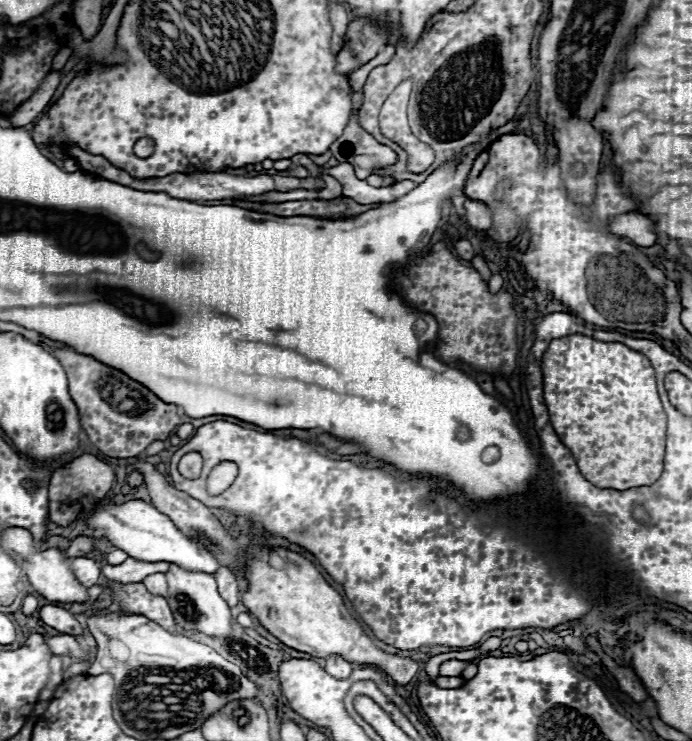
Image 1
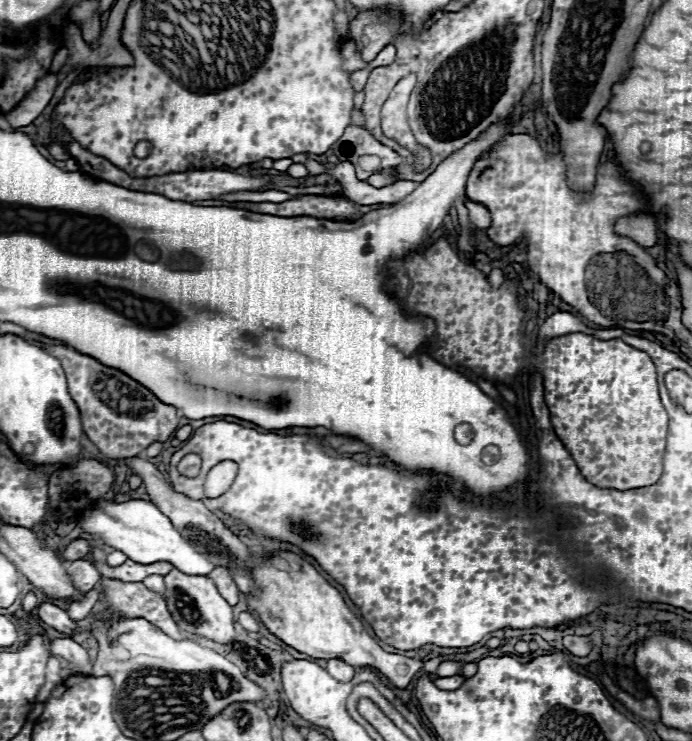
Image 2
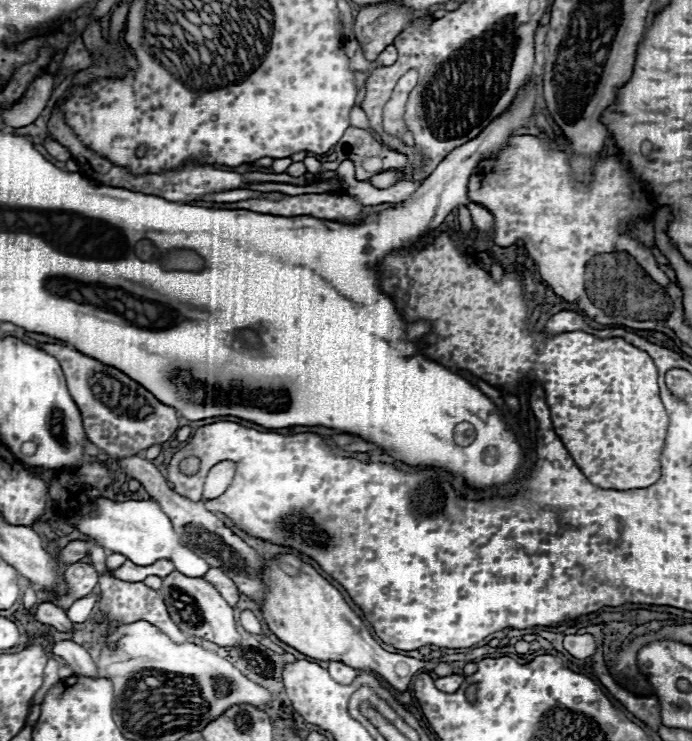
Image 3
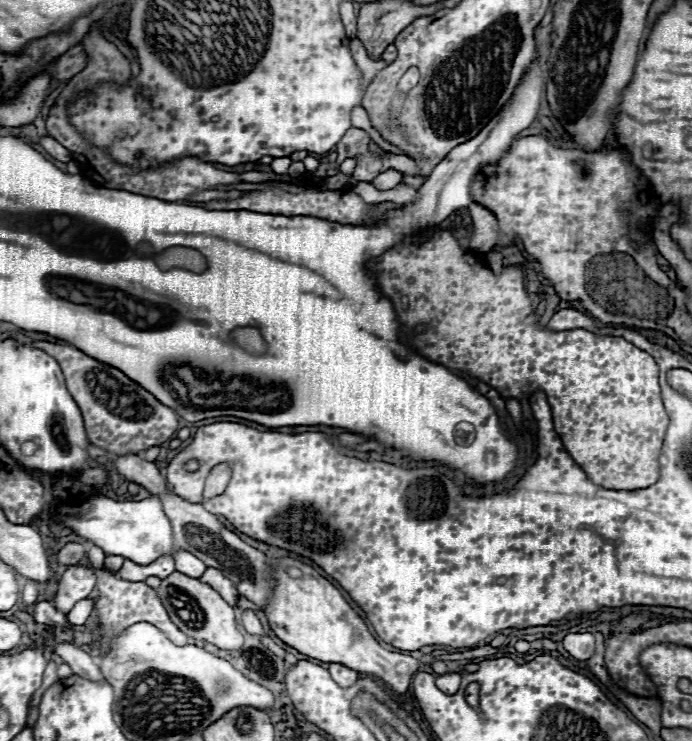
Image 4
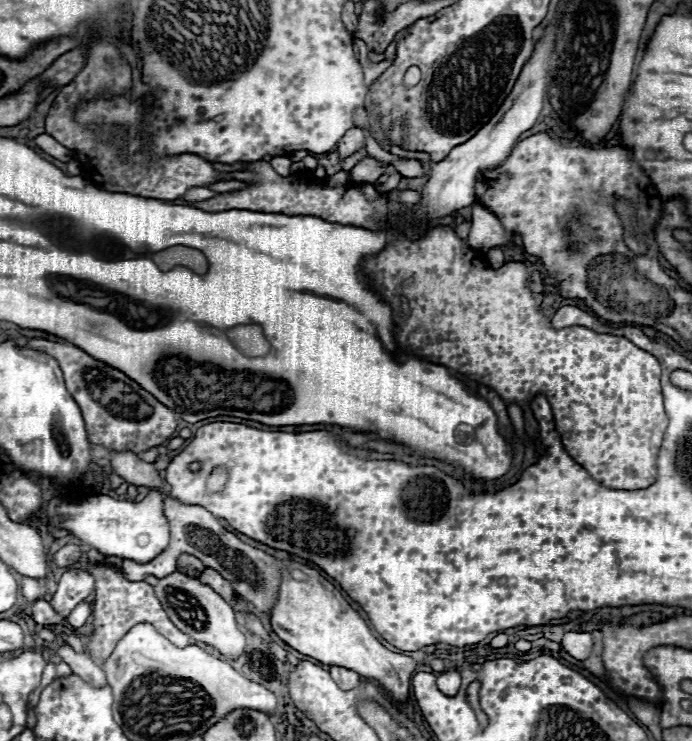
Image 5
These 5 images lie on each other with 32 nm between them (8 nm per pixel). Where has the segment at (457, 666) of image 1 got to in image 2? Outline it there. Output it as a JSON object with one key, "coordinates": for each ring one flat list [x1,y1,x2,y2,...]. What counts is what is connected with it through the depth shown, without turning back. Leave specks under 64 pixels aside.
{"coordinates":[[450,660,450,662,442,662,440,666,438,666,438,676,456,676,456,674,460,674,460,670,462,670,462,662,456,662,456,660]]}

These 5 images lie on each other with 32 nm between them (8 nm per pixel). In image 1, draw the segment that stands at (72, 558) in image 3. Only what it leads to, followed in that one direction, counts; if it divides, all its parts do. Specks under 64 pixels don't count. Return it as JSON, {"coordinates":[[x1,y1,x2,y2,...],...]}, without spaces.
{"coordinates":[[78,536,72,540,72,544,68,546,66,554,72,556,72,558,78,558,78,556,86,556,94,550,94,538,90,536]]}

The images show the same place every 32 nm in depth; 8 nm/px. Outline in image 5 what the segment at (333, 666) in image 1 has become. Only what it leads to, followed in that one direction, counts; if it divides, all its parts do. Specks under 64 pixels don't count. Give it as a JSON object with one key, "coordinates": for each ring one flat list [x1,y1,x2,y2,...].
{"coordinates":[[330,666,330,674,336,680,336,684,344,690,356,688,358,682,360,682,360,676,354,670,348,670,348,668,342,668,342,666]]}

